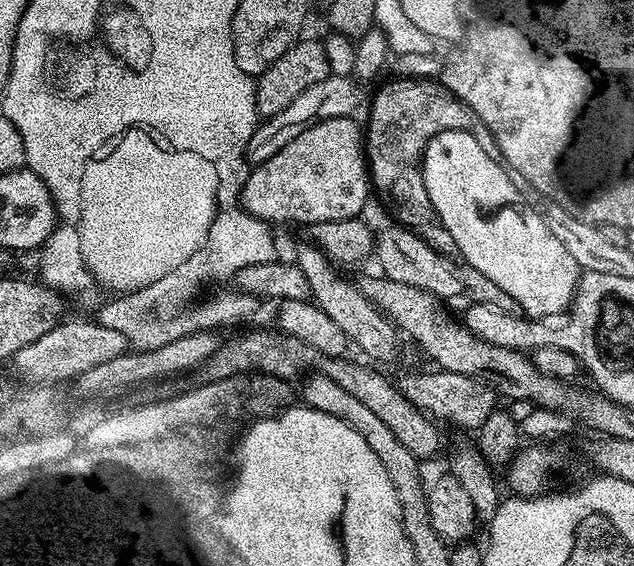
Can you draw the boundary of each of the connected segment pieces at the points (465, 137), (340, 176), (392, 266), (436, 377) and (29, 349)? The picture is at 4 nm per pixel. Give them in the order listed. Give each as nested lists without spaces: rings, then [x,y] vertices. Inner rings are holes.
[[[446,130],[433,137],[424,151],[423,169],[426,194],[430,194],[435,219],[450,233],[463,263],[481,272],[489,285],[500,288],[509,301],[512,299],[521,308],[517,309],[525,317],[552,318],[548,316],[569,311],[582,269],[566,251],[566,246],[562,246],[562,242],[550,234],[550,226],[546,226],[543,215],[520,204],[520,192],[508,181],[509,173],[505,166],[498,165],[490,158],[490,154],[482,150],[478,138],[470,130]]]
[[[343,116],[318,122],[302,130],[294,142],[286,142],[274,158],[255,165],[244,179],[241,208],[272,226],[357,219],[368,196],[370,200],[370,177],[362,128],[354,121],[352,116]]]
[[[391,226],[377,231],[374,236],[374,260],[380,263],[379,271],[394,282],[406,282],[406,286],[418,286],[434,294],[441,302],[449,302],[460,291],[464,284],[456,273],[457,265],[453,261],[436,253],[420,234],[409,227]]]
[[[443,370],[431,371],[430,373],[412,372],[404,375],[400,380],[397,379],[397,388],[425,415],[437,421],[446,420],[462,428],[468,428],[470,432],[479,430],[486,422],[486,418],[496,410],[496,400],[498,401],[496,390],[487,381],[477,376]]]
[[[98,320],[61,321],[51,328],[39,340],[18,350],[12,359],[12,366],[30,384],[48,384],[50,380],[71,381],[78,375],[116,358],[127,351],[128,343],[121,331],[107,327]]]

